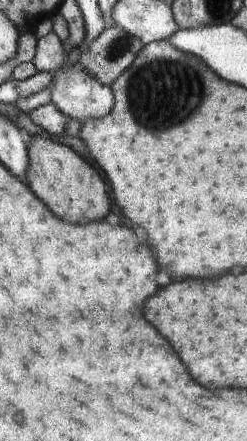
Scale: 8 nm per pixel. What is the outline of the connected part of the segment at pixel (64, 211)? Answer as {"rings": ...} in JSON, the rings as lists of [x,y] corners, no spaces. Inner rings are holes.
{"rings":[[[34,136],[30,145],[30,185],[58,215],[74,223],[88,223],[94,219],[104,219],[110,213],[110,193],[102,175],[86,163],[74,149],[56,143],[48,137]]]}

